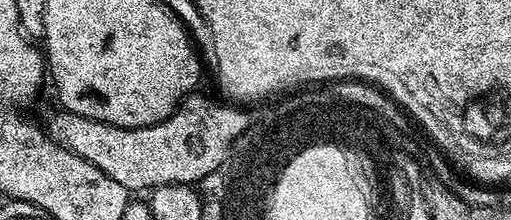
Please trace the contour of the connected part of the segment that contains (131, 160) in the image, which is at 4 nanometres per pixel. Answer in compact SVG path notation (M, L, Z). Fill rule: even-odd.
M191 96L178 105L171 114L162 122L145 128L119 128L113 124L107 124L101 120L91 120L85 116L79 116L76 112L59 110L46 123L46 135L56 144L63 144L74 154L86 158L88 162L98 166L100 170L114 182L118 182L123 188L135 190L145 188L151 190L159 184L187 184L195 185L208 172L215 170L225 155L233 147L232 136L240 132L242 119L236 112L225 108L218 108L210 104L208 100L193 99Z

